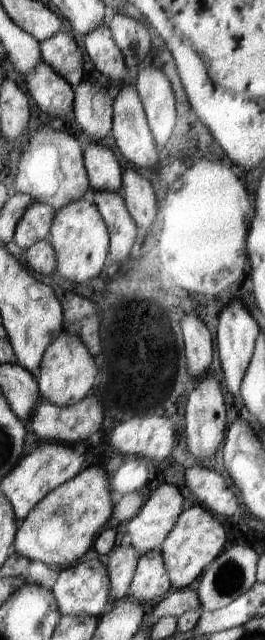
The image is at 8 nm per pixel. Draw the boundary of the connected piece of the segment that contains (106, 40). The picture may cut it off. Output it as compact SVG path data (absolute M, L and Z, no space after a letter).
M107 21L92 32L87 32L83 45L86 47L86 54L98 72L102 72L108 78L122 82L126 75L127 66L125 66L122 51L116 46L106 23Z

